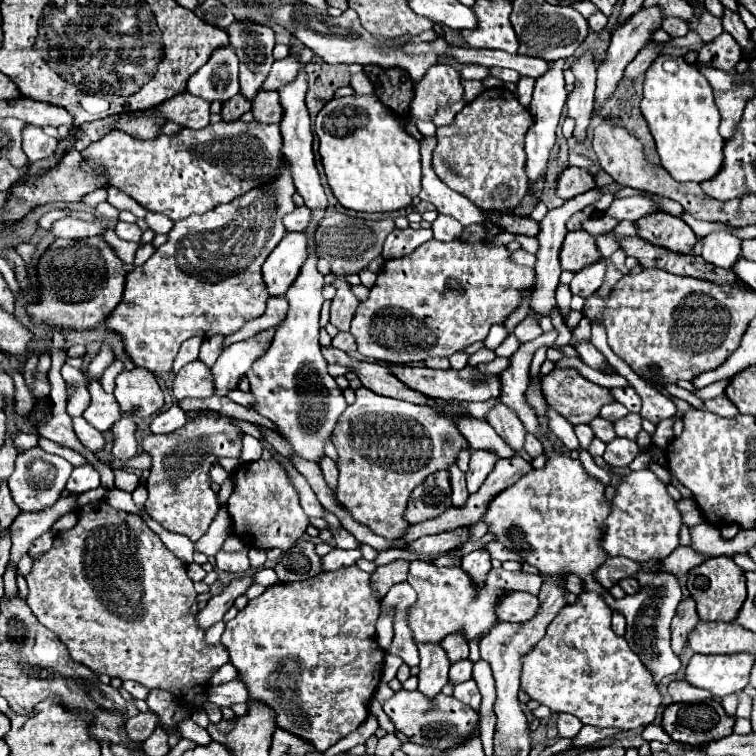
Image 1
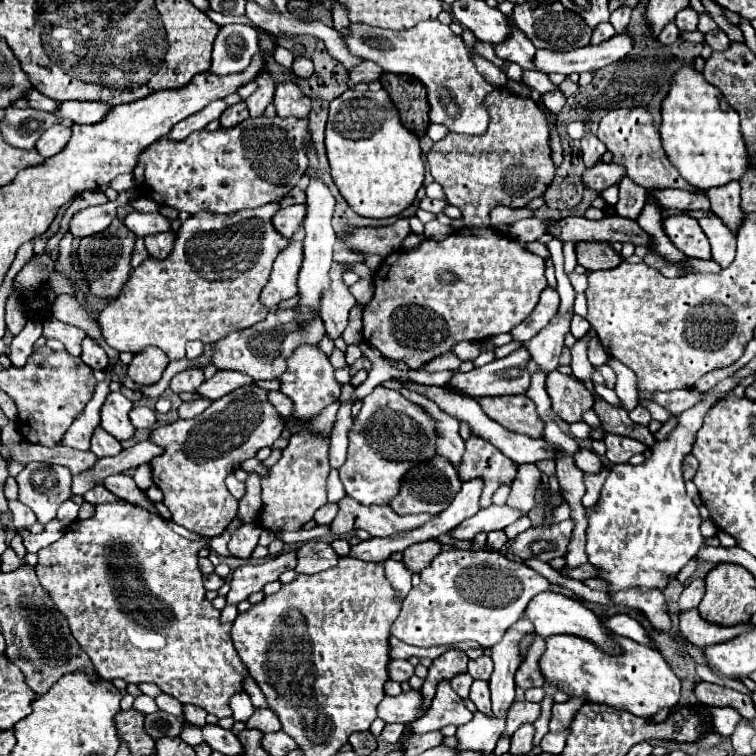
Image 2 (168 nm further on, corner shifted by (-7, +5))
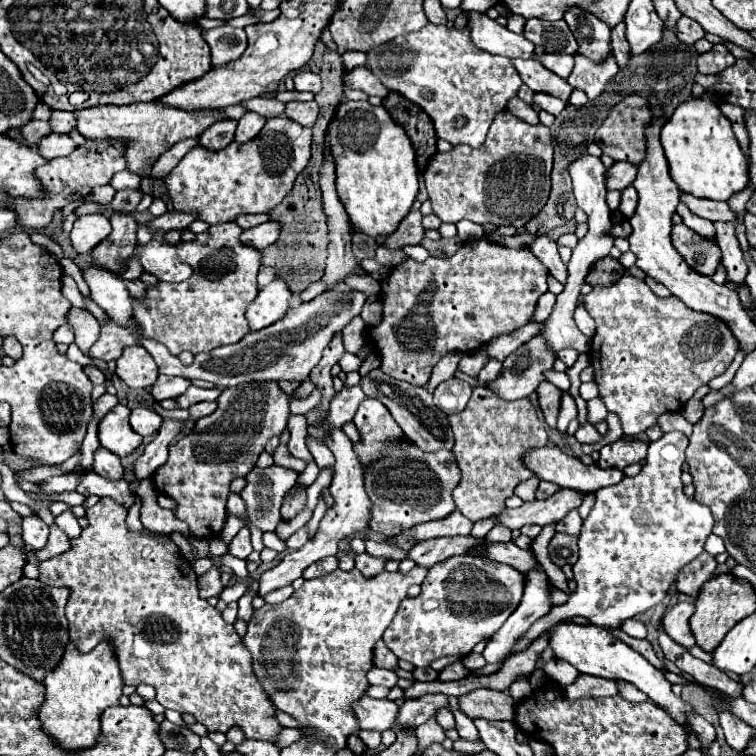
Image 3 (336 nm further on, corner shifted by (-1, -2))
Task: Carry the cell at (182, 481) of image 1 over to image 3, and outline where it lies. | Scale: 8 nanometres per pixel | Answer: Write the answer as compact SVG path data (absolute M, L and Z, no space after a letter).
M275 381L227 387L219 397L217 411L199 419L195 431L169 447L169 459L155 471L153 481L161 493L179 503L175 515L189 525L193 537L211 539L219 535L227 519L225 503L229 483L235 477L247 475L255 467L267 441L273 435L281 435L287 427L289 401L289 395L283 393Z

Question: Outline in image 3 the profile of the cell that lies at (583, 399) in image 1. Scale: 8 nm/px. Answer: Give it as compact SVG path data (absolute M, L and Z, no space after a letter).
M545 381L545 383L539 385L537 395L539 395L539 407L543 411L545 423L549 427L555 427L557 413L559 413L559 405L561 405L561 391L553 383Z

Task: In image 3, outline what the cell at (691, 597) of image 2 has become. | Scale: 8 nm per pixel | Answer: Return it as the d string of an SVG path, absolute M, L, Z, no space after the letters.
M703 551L699 557L695 557L695 561L691 561L691 565L685 565L679 571L679 577L675 581L677 591L697 597L701 587L703 587L703 583L713 577L715 569L717 569L715 557L709 555L707 551Z

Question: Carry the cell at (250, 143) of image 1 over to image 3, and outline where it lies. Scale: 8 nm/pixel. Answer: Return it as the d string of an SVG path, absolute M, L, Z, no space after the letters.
M275 117L267 119L261 133L245 145L233 141L215 153L197 145L165 177L171 205L177 211L191 211L211 225L235 221L243 213L269 213L291 191L297 175L309 163L311 141L311 129L287 117Z

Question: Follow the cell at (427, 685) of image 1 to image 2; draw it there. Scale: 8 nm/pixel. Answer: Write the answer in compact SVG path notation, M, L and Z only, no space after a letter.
M445 680L445 682L437 684L437 692L435 692L435 698L433 698L427 714L421 716L419 720L411 722L409 728L413 732L433 732L433 730L441 730L443 726L449 726L449 724L461 726L461 724L469 722L471 718L473 718L473 714L465 708L463 700L457 698L457 694L453 694L449 680Z

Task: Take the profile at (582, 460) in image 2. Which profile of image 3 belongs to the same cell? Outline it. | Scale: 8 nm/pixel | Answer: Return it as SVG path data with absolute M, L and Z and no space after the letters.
M541 447L525 455L527 467L537 473L539 479L557 483L559 487L571 487L581 493L595 493L597 489L619 483L625 473L619 469L601 469L597 465L583 465L579 459L565 455L559 447Z

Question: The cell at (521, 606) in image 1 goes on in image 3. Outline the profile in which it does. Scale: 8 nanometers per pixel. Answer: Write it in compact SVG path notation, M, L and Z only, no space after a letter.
M561 621L561 623L553 625L549 631L551 631L549 645L553 647L553 653L557 657L569 661L579 673L587 673L587 675L595 675L595 677L603 677L603 679L613 679L613 681L627 681L627 683L635 685L641 693L647 693L651 703L659 705L679 725L685 727L687 743L691 749L701 749L701 741L697 739L697 733L687 723L689 713L695 713L695 709L687 701L683 701L681 697L675 697L675 693L671 691L671 683L645 657L641 657L637 651L633 651L629 645L625 645L613 633L609 633L605 629L597 629L595 625L575 625L575 623Z

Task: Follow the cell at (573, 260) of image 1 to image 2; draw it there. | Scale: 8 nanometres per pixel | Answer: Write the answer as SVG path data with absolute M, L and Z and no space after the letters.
M577 242L575 252L577 264L587 268L589 272L615 268L621 262L621 256L607 242Z

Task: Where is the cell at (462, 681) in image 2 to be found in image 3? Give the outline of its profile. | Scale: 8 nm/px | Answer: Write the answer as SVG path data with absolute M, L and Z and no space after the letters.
M437 693L437 695L425 695L413 701L405 701L399 707L395 729L401 729L403 725L407 727L419 727L423 725L431 715L435 715L439 709L447 705L447 697Z

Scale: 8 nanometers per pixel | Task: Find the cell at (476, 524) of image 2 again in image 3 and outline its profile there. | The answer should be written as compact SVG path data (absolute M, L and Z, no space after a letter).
M559 489L545 501L523 503L519 509L503 509L497 519L501 525L509 529L521 529L527 523L535 525L557 525L571 509L577 509L583 501L583 493L575 493L575 489Z

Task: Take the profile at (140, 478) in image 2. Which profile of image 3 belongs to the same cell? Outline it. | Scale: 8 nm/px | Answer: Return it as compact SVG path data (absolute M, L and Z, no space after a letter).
M107 497L99 499L97 505L87 509L89 527L83 529L79 539L71 541L71 549L39 565L39 581L69 589L65 615L69 619L71 639L83 653L91 651L105 637L111 639L125 685L153 685L157 689L157 701L165 709L191 713L209 733L227 733L231 727L239 727L245 739L275 743L283 725L277 721L277 709L253 673L251 653L235 633L235 627L225 623L221 613L205 599L197 597L197 575L187 559L179 559L175 545L143 533L131 533L125 525L125 517L125 507Z

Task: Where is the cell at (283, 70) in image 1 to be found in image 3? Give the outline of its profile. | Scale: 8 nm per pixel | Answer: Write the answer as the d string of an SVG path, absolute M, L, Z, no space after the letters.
M297 71L295 77L293 77L293 81L295 81L295 89L297 91L319 93L319 89L321 89L321 79L313 71Z

